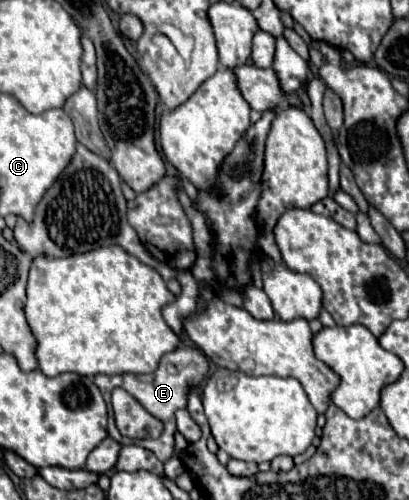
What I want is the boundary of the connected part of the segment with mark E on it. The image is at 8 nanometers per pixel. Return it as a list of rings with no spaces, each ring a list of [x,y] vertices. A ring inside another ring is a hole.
[[[177,348],[177,350],[173,350],[173,352],[169,352],[169,354],[165,354],[165,356],[161,358],[159,368],[157,368],[153,374],[119,374],[119,376],[97,374],[97,376],[95,376],[95,384],[99,386],[99,390],[101,390],[103,398],[107,400],[107,404],[109,404],[109,400],[111,400],[111,390],[117,388],[117,386],[121,386],[121,388],[125,388],[131,396],[135,396],[135,398],[145,406],[147,412],[151,412],[155,418],[159,418],[159,420],[165,424],[165,432],[163,432],[157,440],[133,440],[133,438],[121,436],[119,430],[117,430],[117,426],[113,424],[113,418],[111,418],[111,422],[109,422],[109,436],[115,438],[115,440],[121,442],[121,444],[137,444],[137,446],[143,446],[143,448],[151,450],[161,462],[167,462],[167,460],[173,456],[173,452],[175,452],[175,412],[177,412],[179,408],[187,408],[187,396],[189,396],[191,388],[197,388],[197,386],[207,378],[207,372],[209,372],[209,360],[207,360],[207,356],[205,356],[201,350],[197,350],[197,348]]]

